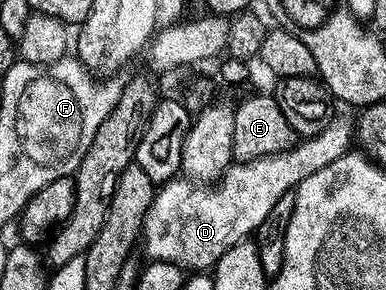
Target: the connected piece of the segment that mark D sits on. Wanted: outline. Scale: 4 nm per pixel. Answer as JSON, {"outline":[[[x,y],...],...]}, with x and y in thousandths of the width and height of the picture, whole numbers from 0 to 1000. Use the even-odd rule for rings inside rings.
{"outline":[[[870,400],[855,428],[811,472],[767,490],[754,510],[718,524],[707,538],[632,559],[606,559],[557,634],[518,631],[487,610],[446,614],[404,662],[402,686],[378,734],[370,772],[370,841],[381,852],[381,886],[389,897],[459,903],[474,924],[505,934],[531,934],[549,924],[562,893],[619,831],[637,828],[668,800],[697,728],[718,700],[728,672],[756,662],[764,648],[852,562],[868,559],[896,531],[915,493],[912,421]]]}

